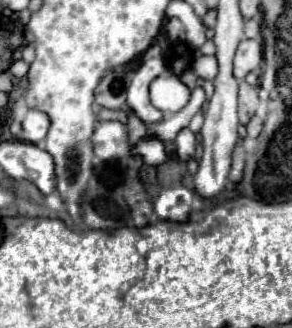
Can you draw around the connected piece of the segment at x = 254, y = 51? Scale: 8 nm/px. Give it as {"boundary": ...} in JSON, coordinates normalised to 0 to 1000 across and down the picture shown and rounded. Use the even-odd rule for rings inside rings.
{"boundary":[[[829,125],[801,174],[801,235],[836,241],[842,223],[877,216],[897,192],[897,131],[890,125]]]}

